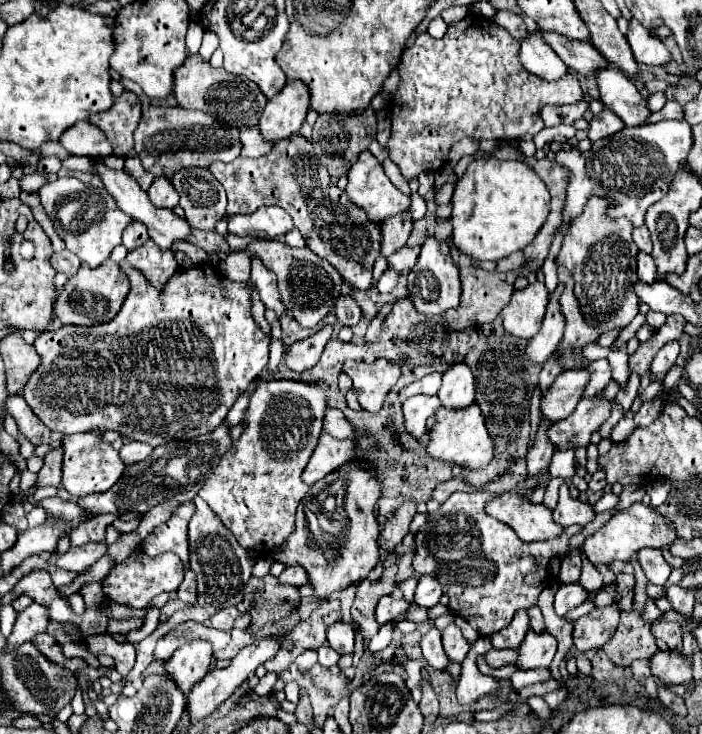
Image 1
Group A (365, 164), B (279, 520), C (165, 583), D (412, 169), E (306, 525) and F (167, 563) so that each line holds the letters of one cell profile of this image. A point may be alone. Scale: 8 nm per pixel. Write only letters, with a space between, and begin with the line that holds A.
A
B
C F
D
E

